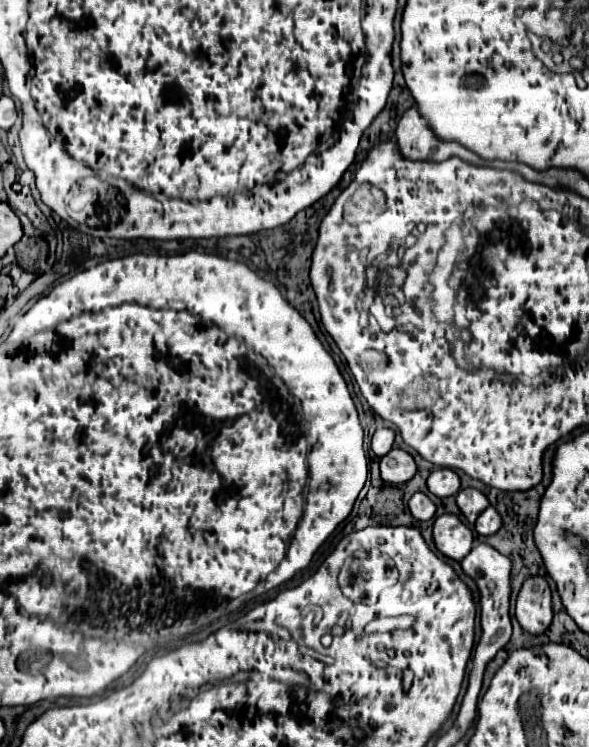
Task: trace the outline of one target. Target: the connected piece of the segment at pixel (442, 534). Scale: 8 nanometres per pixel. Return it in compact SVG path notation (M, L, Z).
M445 513L433 523L433 541L445 557L461 561L471 551L473 533L457 515Z

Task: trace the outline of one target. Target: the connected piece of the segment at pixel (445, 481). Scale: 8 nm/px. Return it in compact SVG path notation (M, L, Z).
M435 469L427 479L427 487L437 497L451 497L459 491L459 477L451 469Z

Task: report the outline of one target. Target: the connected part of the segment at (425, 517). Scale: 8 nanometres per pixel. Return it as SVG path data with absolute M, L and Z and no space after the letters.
M415 493L409 499L409 509L411 509L411 515L417 521L429 521L435 515L437 507L435 507L435 503L425 493Z

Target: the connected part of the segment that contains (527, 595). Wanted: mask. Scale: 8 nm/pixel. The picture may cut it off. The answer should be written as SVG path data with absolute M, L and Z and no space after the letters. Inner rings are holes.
M529 577L517 597L515 617L523 631L531 635L541 635L549 629L553 611L551 611L551 589L545 579Z

